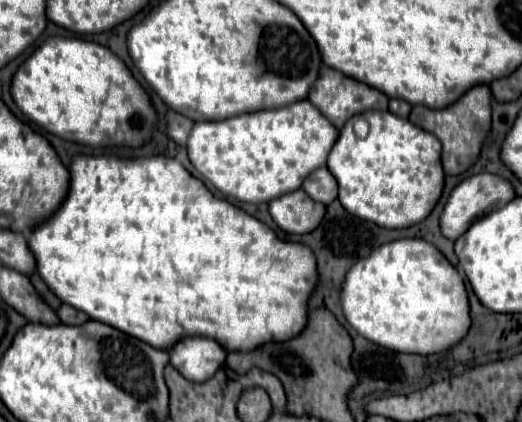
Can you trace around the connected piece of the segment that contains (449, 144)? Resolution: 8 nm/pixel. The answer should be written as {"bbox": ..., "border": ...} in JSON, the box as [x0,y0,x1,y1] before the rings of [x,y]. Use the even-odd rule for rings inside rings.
{"bbox":[408,85,490,175],"border":[[[474,85],[456,103],[452,103],[440,111],[428,109],[424,105],[414,105],[408,119],[414,125],[422,127],[424,131],[434,133],[440,139],[442,167],[448,175],[458,175],[476,161],[482,139],[486,137],[486,133],[490,129],[490,89],[488,89],[488,85]],[[476,123],[478,123],[478,131],[476,131]]]}

